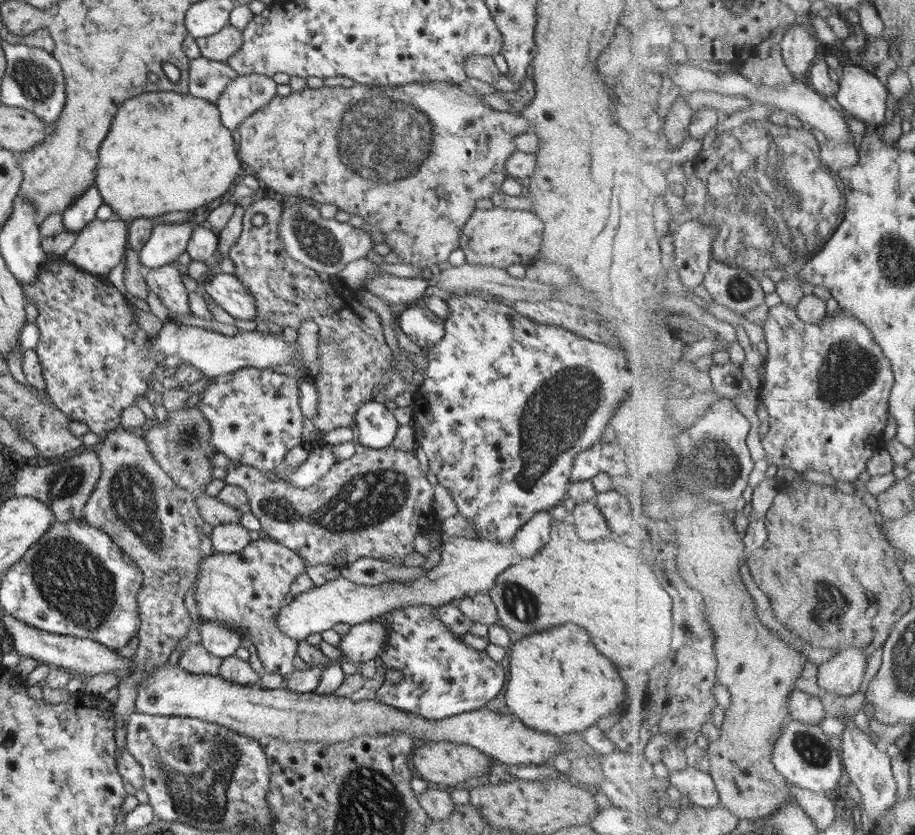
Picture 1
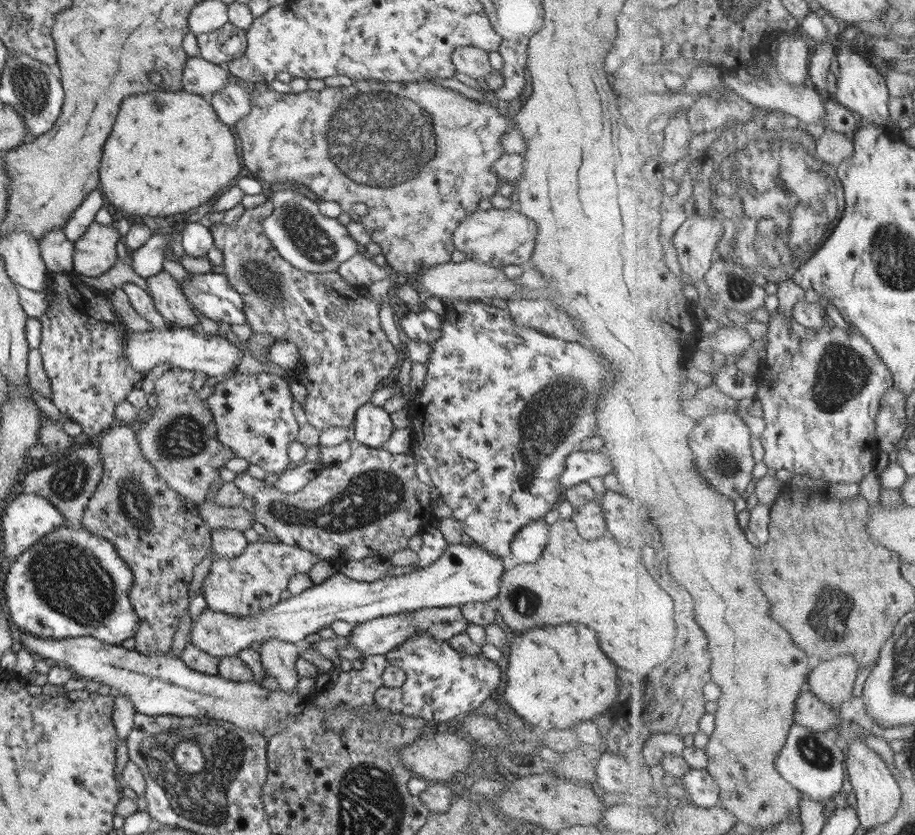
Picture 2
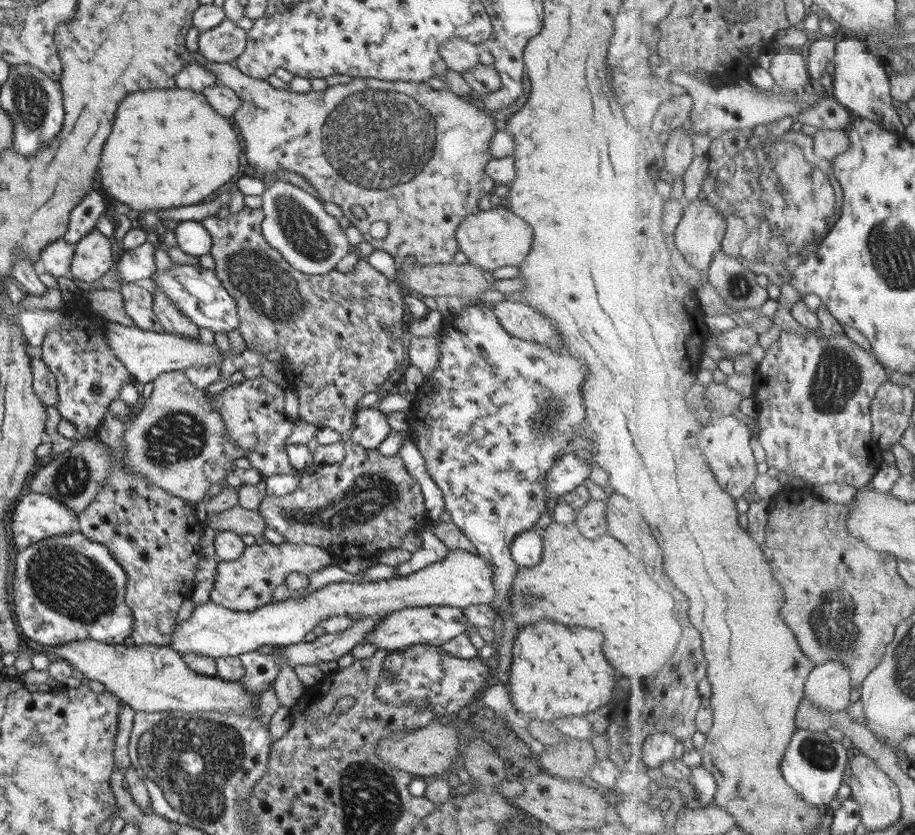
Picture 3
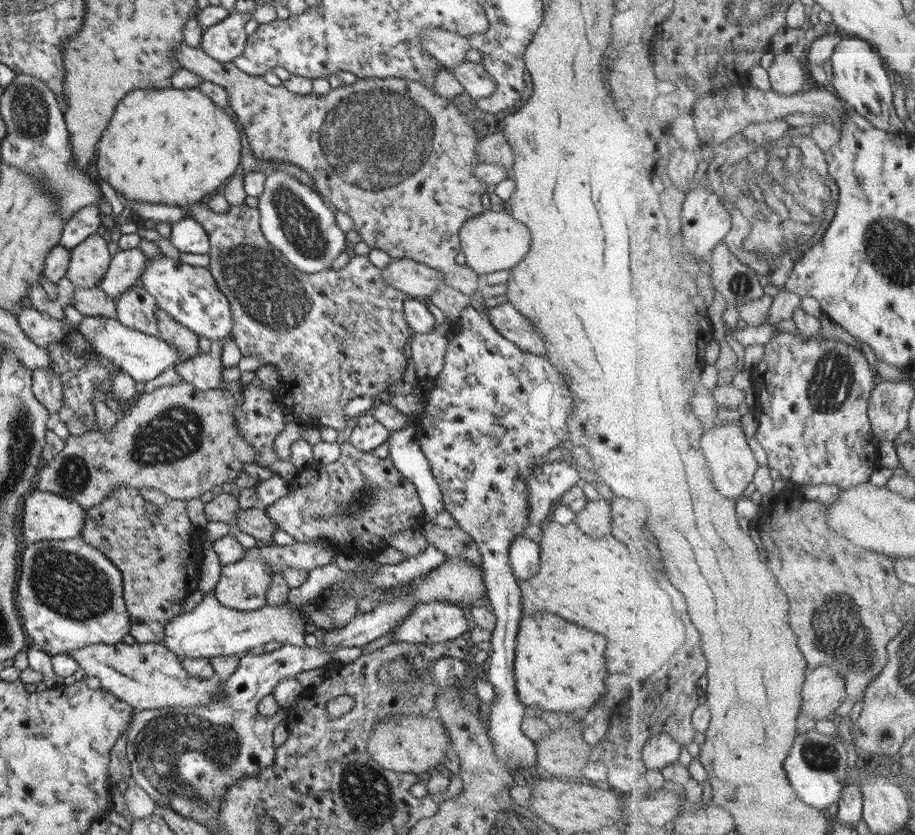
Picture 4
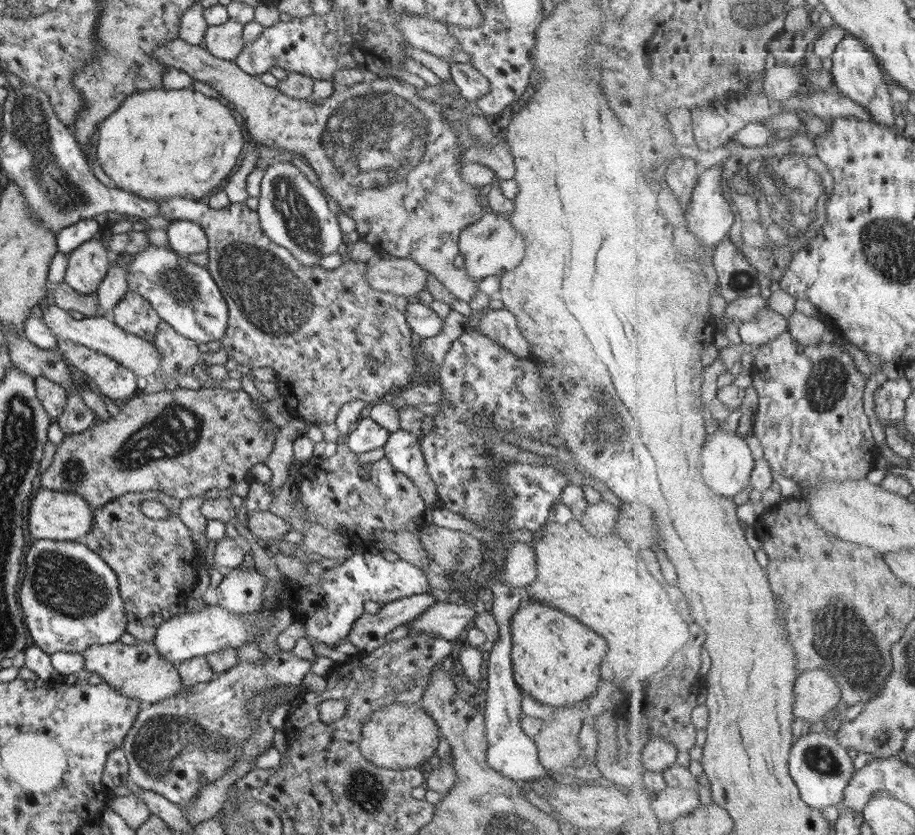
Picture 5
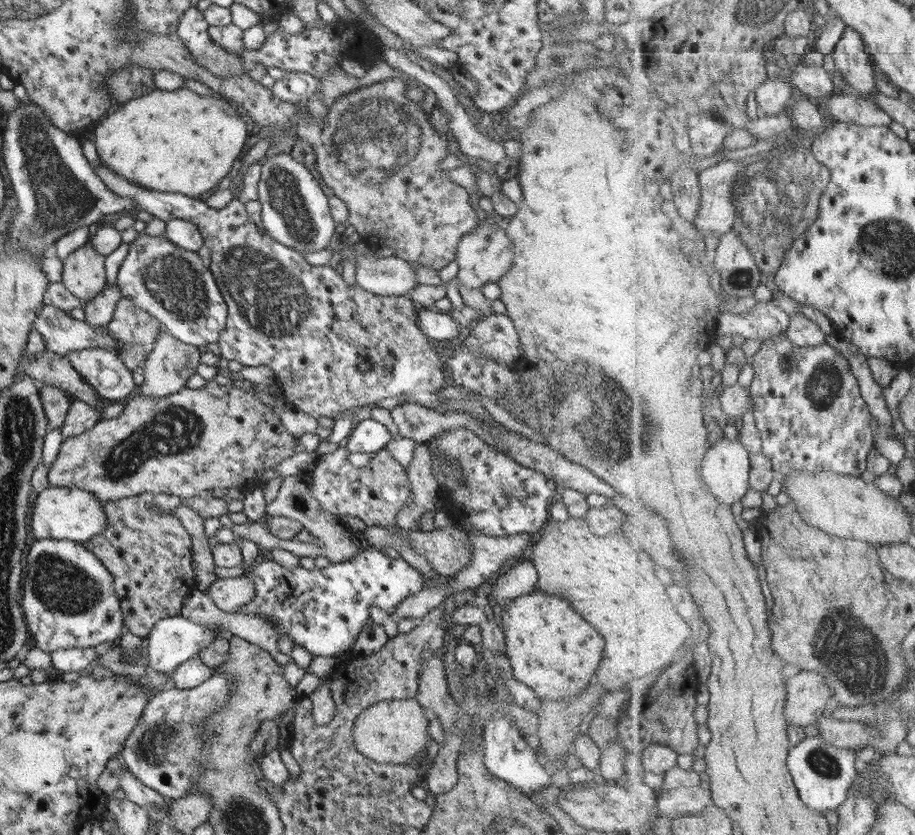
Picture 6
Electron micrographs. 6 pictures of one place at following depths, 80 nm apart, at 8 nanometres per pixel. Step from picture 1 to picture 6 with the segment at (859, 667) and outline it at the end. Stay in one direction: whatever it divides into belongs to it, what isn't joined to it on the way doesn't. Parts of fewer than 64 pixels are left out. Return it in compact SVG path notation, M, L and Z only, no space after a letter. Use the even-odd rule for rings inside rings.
M800 671L787 682L786 717L789 724L802 727L818 724L818 720L829 712L835 690L827 684L826 676L819 672Z

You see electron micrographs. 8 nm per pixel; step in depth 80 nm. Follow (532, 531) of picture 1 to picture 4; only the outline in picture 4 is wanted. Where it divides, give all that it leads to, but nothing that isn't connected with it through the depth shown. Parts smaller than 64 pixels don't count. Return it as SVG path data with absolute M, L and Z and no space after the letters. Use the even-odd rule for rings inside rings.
M522 535L516 537L510 542L508 560L516 582L531 578L539 564L538 544Z

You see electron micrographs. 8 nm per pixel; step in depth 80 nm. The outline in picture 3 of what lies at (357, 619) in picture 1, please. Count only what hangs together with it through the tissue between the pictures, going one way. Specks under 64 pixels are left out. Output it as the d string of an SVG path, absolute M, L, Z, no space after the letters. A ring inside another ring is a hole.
M453 550L440 562L435 562L418 572L407 574L407 576L394 576L387 580L378 580L375 582L333 582L304 594L303 598L289 597L282 602L272 602L261 606L253 611L231 611L227 608L215 605L210 599L195 606L195 609L189 616L188 620L183 621L179 627L174 626L170 638L169 647L173 648L179 654L195 653L203 656L216 658L234 657L244 652L255 651L263 644L271 644L277 647L286 647L303 641L303 636L307 632L313 630L315 626L323 619L333 616L347 616L351 620L363 619L377 613L393 613L403 608L414 607L431 607L431 606L449 606L459 609L466 608L470 605L493 604L493 595L496 592L491 586L491 566L487 564L487 560L483 560L477 554L471 552L463 552L461 550Z

